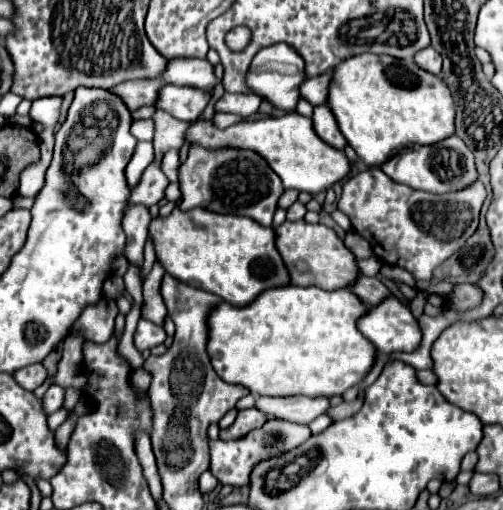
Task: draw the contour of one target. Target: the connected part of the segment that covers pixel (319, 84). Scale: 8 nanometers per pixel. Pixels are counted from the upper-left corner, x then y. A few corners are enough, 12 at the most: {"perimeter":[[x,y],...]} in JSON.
{"perimeter":[[332,72],[308,78],[302,98],[312,106],[326,104]]}

